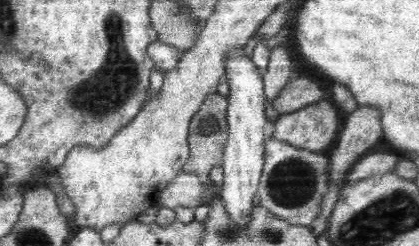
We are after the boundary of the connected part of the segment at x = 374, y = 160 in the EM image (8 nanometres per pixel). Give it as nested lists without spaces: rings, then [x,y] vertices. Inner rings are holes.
[[[373,153],[365,154],[359,161],[352,165],[348,172],[349,183],[370,178],[373,175],[383,175],[395,172],[400,154]]]

